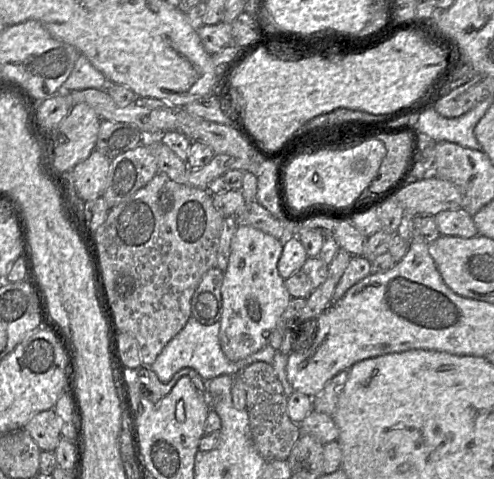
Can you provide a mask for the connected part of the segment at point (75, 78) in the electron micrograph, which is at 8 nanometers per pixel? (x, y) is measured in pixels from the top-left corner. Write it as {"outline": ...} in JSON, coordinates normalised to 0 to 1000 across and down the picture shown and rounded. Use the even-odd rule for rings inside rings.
{"outline":[[[162,113],[138,165],[115,196],[140,196],[170,186],[215,186],[217,163],[196,146],[174,117]]]}

